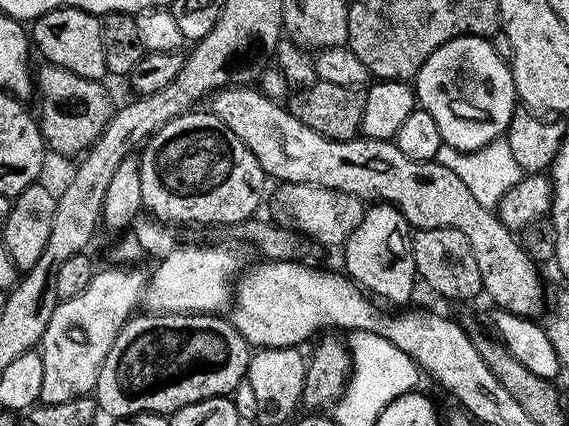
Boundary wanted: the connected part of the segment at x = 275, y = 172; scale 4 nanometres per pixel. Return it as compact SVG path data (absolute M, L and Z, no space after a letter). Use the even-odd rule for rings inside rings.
M233 84L212 94L210 98L211 112L215 113L247 149L258 159L265 174L269 178L277 177L280 183L310 183L318 187L330 187L334 191L342 191L360 198L365 203L384 202L396 208L408 220L413 230L417 229L453 229L462 231L470 243L470 251L474 251L474 260L478 262L478 271L482 275L484 293L492 296L492 301L505 313L513 313L519 317L539 318L544 309L544 281L540 278L537 262L524 250L523 245L514 236L513 230L504 226L504 222L493 210L482 207L474 195L470 195L470 187L450 171L450 167L439 161L419 161L402 155L395 140L379 141L363 135L351 137L348 141L335 141L299 121L291 111L280 106L277 100L264 96L259 88L243 89Z

